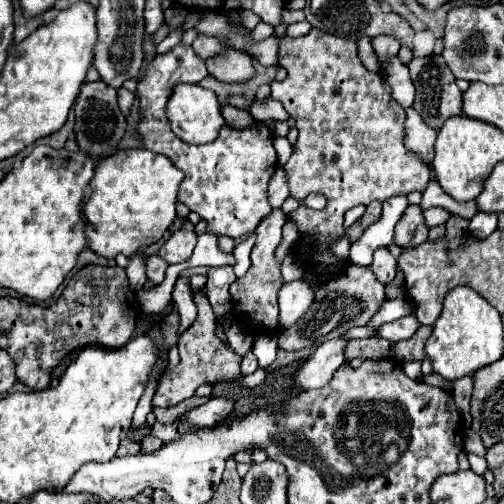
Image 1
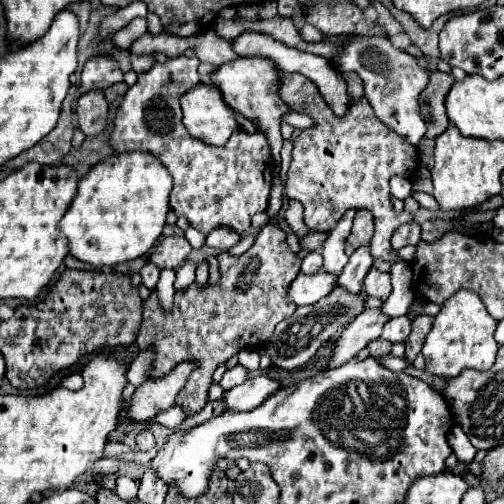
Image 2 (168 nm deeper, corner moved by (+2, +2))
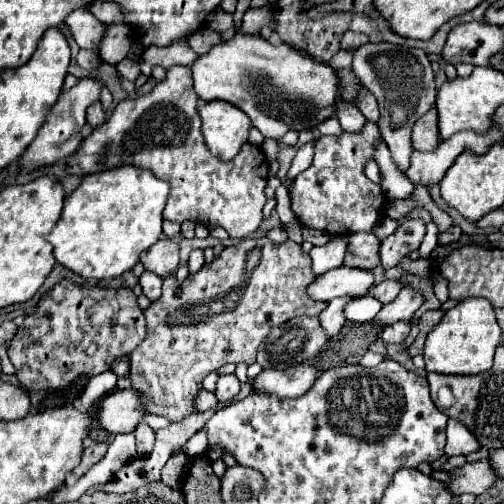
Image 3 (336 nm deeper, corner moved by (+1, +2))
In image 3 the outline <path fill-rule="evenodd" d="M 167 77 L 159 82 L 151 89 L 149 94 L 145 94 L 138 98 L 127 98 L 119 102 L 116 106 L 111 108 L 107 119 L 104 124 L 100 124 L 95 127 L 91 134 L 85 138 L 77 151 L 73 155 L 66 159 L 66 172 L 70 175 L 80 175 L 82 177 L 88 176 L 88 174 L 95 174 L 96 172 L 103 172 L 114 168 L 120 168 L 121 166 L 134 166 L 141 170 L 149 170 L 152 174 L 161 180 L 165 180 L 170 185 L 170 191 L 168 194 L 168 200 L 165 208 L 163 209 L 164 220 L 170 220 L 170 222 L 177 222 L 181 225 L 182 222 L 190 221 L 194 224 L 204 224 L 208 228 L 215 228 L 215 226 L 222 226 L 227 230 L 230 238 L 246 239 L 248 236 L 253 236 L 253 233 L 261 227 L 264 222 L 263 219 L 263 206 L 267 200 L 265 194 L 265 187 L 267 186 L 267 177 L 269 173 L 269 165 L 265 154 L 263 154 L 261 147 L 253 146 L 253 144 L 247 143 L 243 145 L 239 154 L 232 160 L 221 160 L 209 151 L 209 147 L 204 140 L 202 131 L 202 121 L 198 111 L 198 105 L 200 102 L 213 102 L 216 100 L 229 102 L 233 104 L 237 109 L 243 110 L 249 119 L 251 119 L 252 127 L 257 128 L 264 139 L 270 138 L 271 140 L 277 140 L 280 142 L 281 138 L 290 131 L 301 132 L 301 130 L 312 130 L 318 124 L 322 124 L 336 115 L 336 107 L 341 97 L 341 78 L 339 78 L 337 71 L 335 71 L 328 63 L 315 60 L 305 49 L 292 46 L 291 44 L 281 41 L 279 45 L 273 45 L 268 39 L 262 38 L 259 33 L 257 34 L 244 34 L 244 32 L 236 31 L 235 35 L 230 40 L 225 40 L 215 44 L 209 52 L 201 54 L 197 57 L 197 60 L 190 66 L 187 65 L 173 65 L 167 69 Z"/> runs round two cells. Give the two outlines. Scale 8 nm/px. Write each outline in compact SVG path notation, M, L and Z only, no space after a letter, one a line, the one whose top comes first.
M236 31L235 35L230 40L225 40L215 44L209 52L201 54L197 57L197 60L190 65L191 79L193 79L193 88L197 93L197 98L199 101L213 102L216 100L229 102L233 104L237 109L243 110L249 119L251 119L252 127L257 128L264 139L270 138L271 140L277 140L280 142L281 138L285 136L286 133L290 131L301 132L301 130L312 130L318 124L322 124L331 118L331 116L336 115L336 107L339 99L341 97L341 78L339 78L337 71L335 71L328 63L320 62L315 60L305 49L300 47L292 46L291 44L281 41L279 45L273 45L268 39L262 38L259 33L257 34L244 34L244 32Z
M173 65L167 69L167 77L151 89L149 94L138 98L127 98L111 108L104 124L95 127L85 138L77 151L66 159L66 172L82 177L96 172L103 172L121 166L134 166L141 170L149 170L170 185L168 200L163 209L164 220L177 222L190 221L204 224L208 228L222 226L230 238L246 239L261 227L264 222L263 206L267 200L265 187L269 165L261 147L247 143L232 160L221 160L209 151L204 140L202 121L198 111L200 103L193 88L190 66Z

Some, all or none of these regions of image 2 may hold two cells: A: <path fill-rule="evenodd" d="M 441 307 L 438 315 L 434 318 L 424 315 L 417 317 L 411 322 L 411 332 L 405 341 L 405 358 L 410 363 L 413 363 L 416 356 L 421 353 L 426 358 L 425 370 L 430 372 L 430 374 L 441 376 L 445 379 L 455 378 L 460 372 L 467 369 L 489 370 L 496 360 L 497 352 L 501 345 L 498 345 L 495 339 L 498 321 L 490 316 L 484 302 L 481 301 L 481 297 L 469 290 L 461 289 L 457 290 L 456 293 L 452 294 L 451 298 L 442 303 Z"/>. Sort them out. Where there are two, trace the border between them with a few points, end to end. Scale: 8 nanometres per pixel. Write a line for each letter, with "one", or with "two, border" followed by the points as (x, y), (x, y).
A: two, border (434, 318), (425, 336), (421, 352)

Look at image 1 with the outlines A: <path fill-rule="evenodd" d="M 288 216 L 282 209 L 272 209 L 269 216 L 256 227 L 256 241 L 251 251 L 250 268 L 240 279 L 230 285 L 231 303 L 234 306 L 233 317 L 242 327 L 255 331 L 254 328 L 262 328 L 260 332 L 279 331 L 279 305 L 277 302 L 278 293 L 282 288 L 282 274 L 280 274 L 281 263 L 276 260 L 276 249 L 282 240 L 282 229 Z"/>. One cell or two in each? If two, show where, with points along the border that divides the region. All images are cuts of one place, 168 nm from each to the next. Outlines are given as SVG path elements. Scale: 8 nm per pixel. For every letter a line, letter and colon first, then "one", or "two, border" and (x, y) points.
A: one

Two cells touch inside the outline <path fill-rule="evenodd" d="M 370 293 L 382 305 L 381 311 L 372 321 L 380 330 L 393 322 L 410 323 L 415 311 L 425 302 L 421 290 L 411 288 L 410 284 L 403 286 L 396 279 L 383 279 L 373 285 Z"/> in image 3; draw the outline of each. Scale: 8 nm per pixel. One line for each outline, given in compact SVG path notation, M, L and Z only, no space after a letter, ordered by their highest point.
M385 278L382 282L374 284L370 293L381 305L384 305L393 302L393 300L397 298L401 288L402 284L398 280L389 280Z
M410 284L402 285L399 294L393 302L382 305L381 311L374 317L372 324L378 329L385 328L393 322L404 321L410 323L415 311L425 302L423 292L411 288Z

